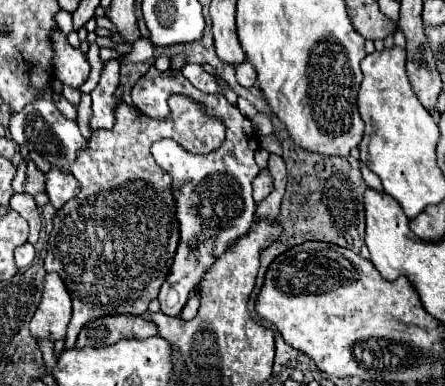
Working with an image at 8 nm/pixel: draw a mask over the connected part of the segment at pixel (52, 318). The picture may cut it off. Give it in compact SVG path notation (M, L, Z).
M49 272L45 274L39 308L31 320L31 334L33 338L61 340L65 338L69 320L71 320L69 292L63 280L55 272Z

